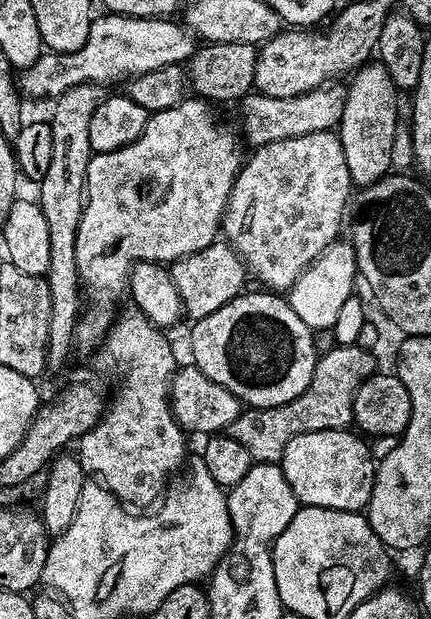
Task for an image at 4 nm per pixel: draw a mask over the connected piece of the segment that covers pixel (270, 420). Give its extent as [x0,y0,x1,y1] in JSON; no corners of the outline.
[226,345,376,464]

